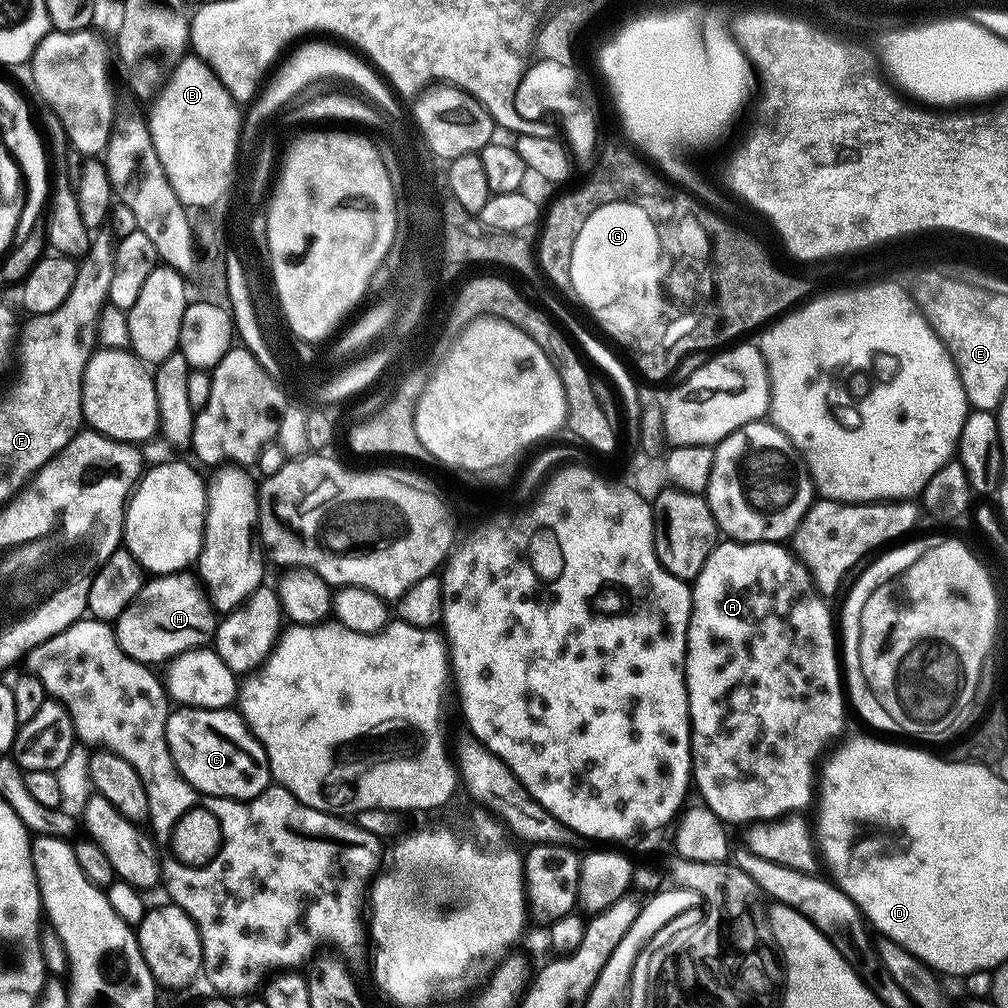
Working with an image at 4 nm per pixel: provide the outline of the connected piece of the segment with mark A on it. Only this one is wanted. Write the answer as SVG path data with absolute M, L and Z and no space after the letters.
M725 539L723 542L717 543L716 549L710 554L710 558L706 558L706 566L702 566L702 570L696 575L695 580L691 581L692 589L692 613L690 614L690 626L688 627L688 653L684 659L684 685L688 691L688 717L692 723L692 779L694 788L700 791L703 807L714 810L714 814L718 814L718 818L724 821L725 825L740 824L739 826L747 826L758 820L774 820L785 814L795 813L797 810L804 808L813 803L814 800L814 764L812 768L812 759L825 751L824 744L831 745L836 735L844 728L844 704L846 708L846 692L842 687L842 664L838 659L838 636L834 631L834 612L827 608L825 597L819 595L815 585L812 583L812 576L805 570L803 564L796 559L795 555L783 543L758 542L757 544L741 544L738 540Z

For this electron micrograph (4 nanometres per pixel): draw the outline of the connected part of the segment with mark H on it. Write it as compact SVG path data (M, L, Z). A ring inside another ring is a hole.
M185 570L153 575L132 604L114 621L114 627L116 641L125 654L143 664L157 666L180 652L211 645L217 623L218 613L203 583Z

